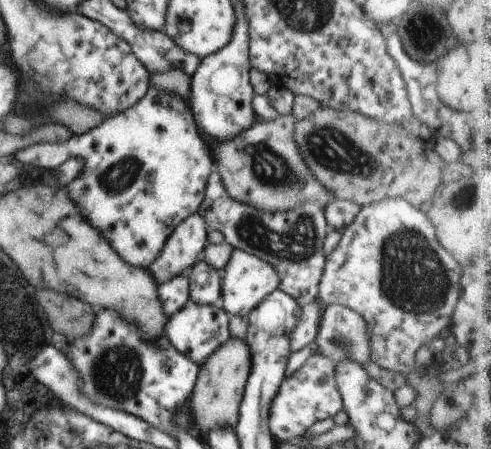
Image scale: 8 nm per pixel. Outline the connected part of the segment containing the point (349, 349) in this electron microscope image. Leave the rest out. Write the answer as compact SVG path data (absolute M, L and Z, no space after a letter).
M331 303L324 308L313 347L316 352L328 358L335 365L343 359L356 362L362 367L371 362L371 339L368 335L367 323L360 314L337 303Z

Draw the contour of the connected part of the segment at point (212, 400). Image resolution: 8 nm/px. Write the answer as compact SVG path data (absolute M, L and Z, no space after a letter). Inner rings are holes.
M230 337L213 354L203 362L199 368L199 374L190 396L190 410L194 426L202 432L212 430L212 426L229 425L235 430L238 423L239 407L241 406L247 379L252 367L252 356L250 348L245 340ZM222 422L222 424L220 424Z

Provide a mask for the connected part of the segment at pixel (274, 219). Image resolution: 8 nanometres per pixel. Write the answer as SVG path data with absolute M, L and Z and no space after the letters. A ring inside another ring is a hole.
M214 168L207 183L204 203L197 211L197 214L200 214L205 219L208 231L219 231L230 247L247 251L249 254L262 258L262 261L268 262L279 277L278 289L285 294L291 295L301 308L313 304L319 298L319 283L325 268L323 241L330 232L330 227L325 218L325 208L322 205L315 201L306 201L300 204L299 207L293 207L285 211L272 212L258 209L256 206L235 200L226 191L222 178Z

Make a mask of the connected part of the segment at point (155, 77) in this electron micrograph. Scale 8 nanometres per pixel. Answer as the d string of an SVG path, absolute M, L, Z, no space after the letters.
M172 67L165 72L151 72L149 87L168 95L177 95L188 105L191 104L191 76L184 73L184 68Z

